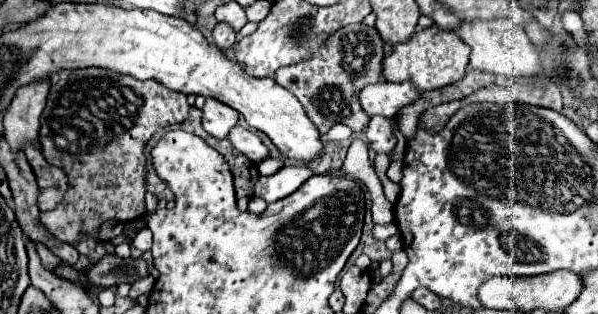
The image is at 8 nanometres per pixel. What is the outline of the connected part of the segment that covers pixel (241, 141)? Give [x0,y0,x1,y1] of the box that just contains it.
[228,125,268,163]

